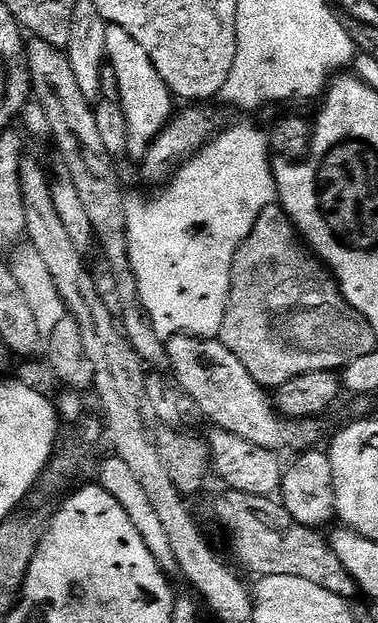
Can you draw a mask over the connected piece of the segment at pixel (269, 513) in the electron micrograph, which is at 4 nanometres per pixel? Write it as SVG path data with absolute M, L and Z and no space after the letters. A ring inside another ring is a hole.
M226 489L214 501L214 513L230 536L230 545L238 549L238 557L255 578L272 575L293 575L296 579L308 579L332 595L353 598L359 588L352 575L340 563L329 540L316 529L296 523L283 507L281 500L260 495L244 495L235 489Z

